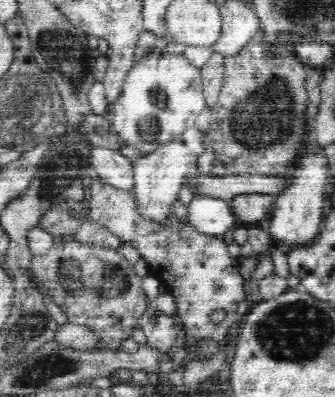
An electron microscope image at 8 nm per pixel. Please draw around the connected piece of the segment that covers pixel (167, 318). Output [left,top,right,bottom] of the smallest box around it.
[140,306,177,352]

